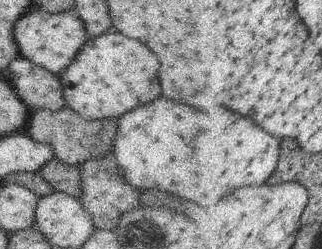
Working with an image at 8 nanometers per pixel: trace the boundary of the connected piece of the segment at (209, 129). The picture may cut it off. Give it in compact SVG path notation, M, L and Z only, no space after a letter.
M159 97L143 107L128 111L116 119L118 132L111 151L117 162L119 173L127 183L137 189L169 191L183 199L195 201L199 205L209 205L209 203L217 205L223 197L227 197L229 193L245 185L269 183L281 161L283 140L265 131L253 119L235 115L237 121L231 121L231 111L227 111L227 115L229 117L225 119L219 119L217 115L209 117L189 105L175 103L165 97Z

